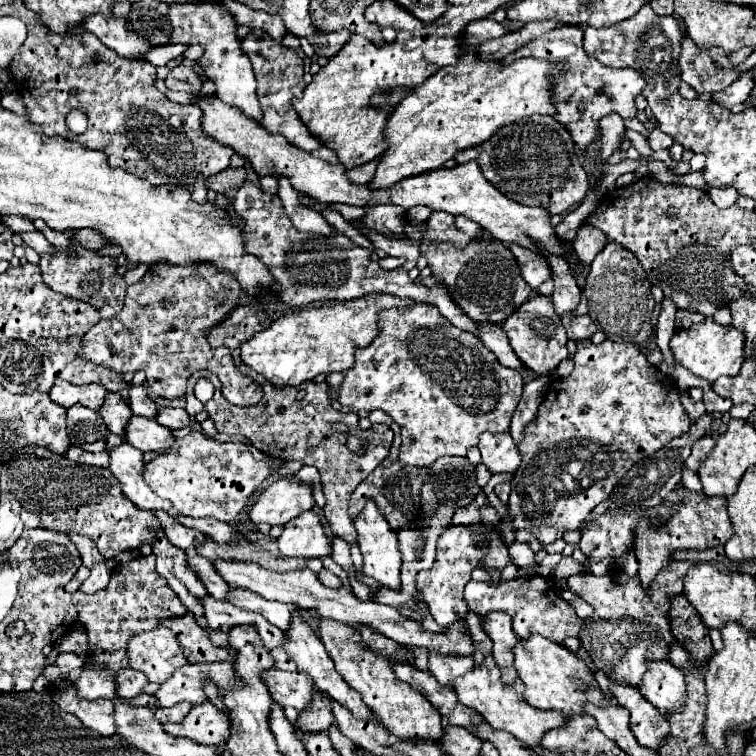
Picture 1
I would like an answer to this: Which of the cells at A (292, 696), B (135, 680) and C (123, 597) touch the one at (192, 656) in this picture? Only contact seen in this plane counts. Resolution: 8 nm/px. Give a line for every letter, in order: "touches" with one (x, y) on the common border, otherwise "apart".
A: apart
B: apart
C: touches (171, 616)

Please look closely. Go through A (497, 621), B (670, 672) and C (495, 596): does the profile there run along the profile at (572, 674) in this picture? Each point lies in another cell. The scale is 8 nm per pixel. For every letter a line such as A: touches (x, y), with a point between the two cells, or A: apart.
A: touches (513, 658)
B: apart
C: touches (540, 635)

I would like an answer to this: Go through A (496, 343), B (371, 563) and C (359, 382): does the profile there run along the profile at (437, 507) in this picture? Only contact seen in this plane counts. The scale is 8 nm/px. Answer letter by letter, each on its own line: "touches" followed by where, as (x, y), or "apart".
A: apart
B: touches (400, 564)
C: touches (445, 456)

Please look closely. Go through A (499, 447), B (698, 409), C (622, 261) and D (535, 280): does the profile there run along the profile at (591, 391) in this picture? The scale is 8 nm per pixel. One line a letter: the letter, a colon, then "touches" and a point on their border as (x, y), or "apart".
A: touches (520, 457)
B: touches (684, 408)
C: touches (622, 342)
D: apart

